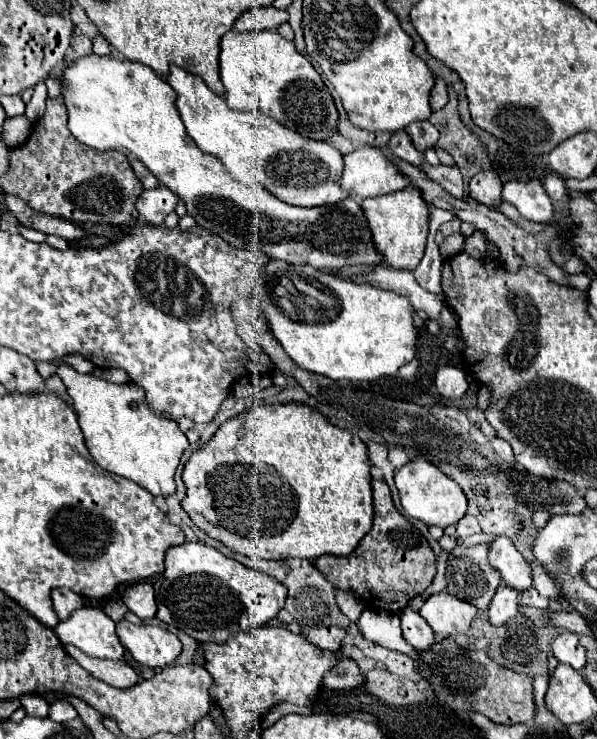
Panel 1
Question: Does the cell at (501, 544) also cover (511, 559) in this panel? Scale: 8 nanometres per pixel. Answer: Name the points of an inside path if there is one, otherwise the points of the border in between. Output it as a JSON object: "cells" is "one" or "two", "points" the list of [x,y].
{"cells":"one","points":[[509,551]]}

